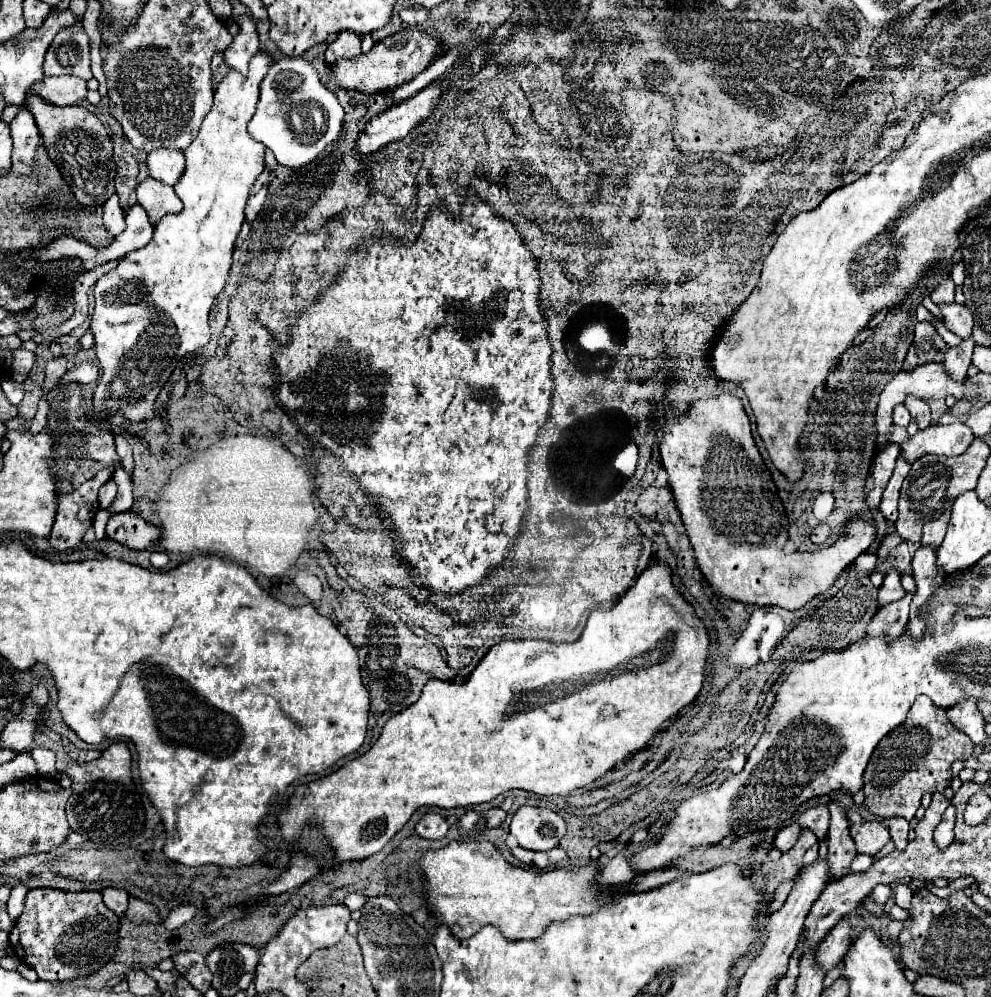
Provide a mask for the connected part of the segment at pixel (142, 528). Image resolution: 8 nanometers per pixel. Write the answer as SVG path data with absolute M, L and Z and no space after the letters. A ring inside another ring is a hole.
M121 512L113 514L107 522L107 538L129 546L133 550L145 550L155 546L159 540L159 528L147 524L135 512Z

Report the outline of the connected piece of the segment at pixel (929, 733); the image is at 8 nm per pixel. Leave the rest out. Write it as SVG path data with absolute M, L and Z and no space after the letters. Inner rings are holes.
M919 696L907 714L907 720L877 744L867 764L863 774L865 808L879 818L901 816L913 820L921 806L921 796L925 792L945 792L953 780L951 764L955 760L967 760L971 754L973 742L969 736L951 724L943 708L931 704L927 696Z

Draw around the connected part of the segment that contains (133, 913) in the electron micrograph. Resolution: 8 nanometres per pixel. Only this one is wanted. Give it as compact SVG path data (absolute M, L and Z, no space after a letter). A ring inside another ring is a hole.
M135 896L129 898L129 908L125 912L125 916L137 924L141 922L159 922L159 916L157 916L157 910L149 904L149 902L143 902Z

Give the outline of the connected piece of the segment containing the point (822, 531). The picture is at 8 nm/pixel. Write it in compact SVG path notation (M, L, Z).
M819 524L819 526L811 532L811 542L813 542L813 544L823 544L831 534L833 534L833 530L829 528L829 524Z

